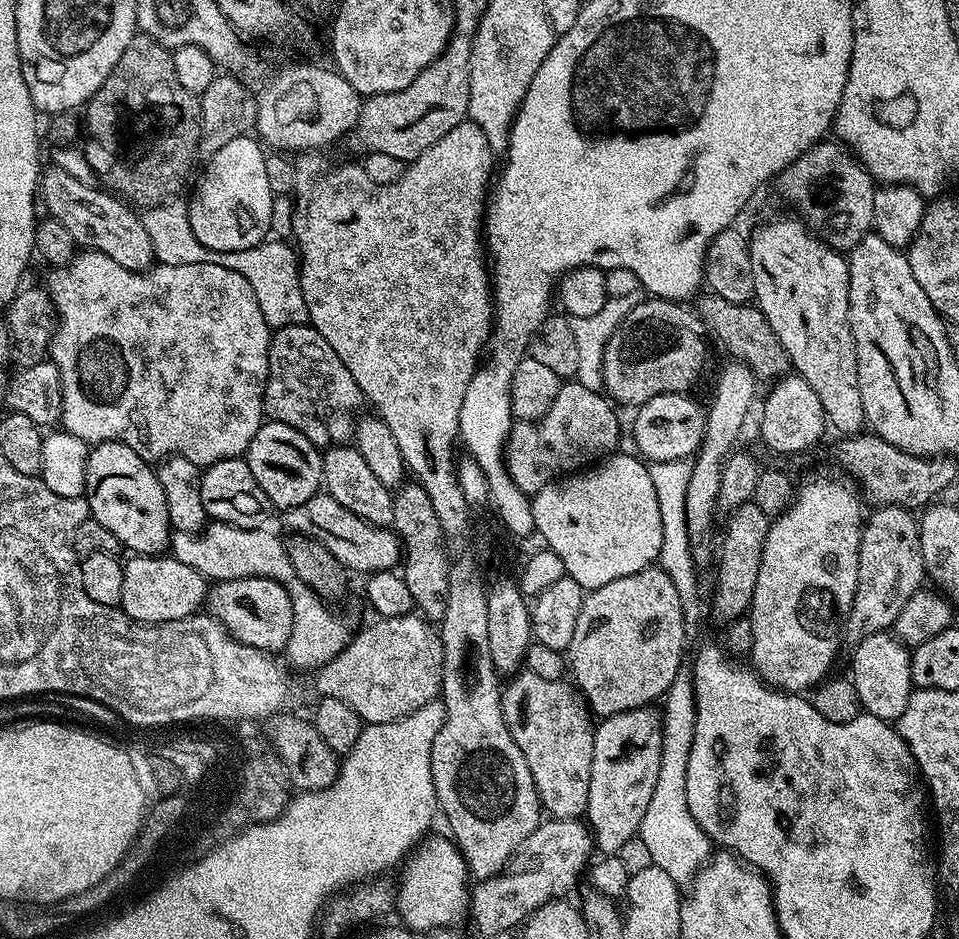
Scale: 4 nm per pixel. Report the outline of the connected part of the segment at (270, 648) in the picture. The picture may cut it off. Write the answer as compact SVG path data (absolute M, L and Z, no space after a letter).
M257 576L221 580L209 587L206 608L239 644L254 646L269 654L280 654L287 649L294 614L290 594L278 582Z

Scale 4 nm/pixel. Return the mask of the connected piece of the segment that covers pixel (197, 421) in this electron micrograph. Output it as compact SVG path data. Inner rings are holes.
M91 250L77 251L76 255L73 256L67 264L53 267L49 272L52 273L48 276L46 291L53 302L56 319L55 332L52 335L50 347L50 359L53 364L58 366L58 374L62 382L62 412L60 414L60 424L62 425L63 431L74 434L74 438L82 438L89 446L95 446L107 440L121 440L123 444L130 446L130 450L134 450L143 460L149 462L159 462L163 460L165 456L179 454L182 458L190 458L190 462L194 462L202 470L207 468L209 464L213 464L219 460L234 458L235 456L243 457L245 453L247 453L250 442L254 442L254 434L258 434L261 424L265 423L266 420L264 414L264 391L266 390L266 378L268 377L268 351L270 350L273 329L268 327L267 320L263 317L258 298L255 297L254 290L242 274L235 270L226 269L225 266L212 264L170 266L159 263L143 272L135 272L126 266L118 266L118 262L114 262L114 258L106 258L106 254Z

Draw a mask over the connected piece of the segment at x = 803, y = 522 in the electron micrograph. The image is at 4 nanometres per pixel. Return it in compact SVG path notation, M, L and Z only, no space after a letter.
M816 476L801 488L799 485L786 511L768 526L762 566L758 566L758 582L754 586L750 609L754 626L750 664L760 679L777 690L804 694L815 689L829 675L828 667L836 651L842 648L844 619L850 614L854 590L858 586L860 534L866 520L866 512L860 509L861 493L847 479L844 480Z

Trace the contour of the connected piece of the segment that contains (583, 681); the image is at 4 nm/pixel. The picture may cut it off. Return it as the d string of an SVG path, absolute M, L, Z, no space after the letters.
M653 566L638 570L638 574L606 582L606 586L593 588L583 597L574 636L566 651L566 664L591 715L603 718L651 705L651 700L659 701L668 691L670 682L674 682L680 665L685 663L684 643L684 611L678 590L674 590L674 582L670 582L659 566Z

